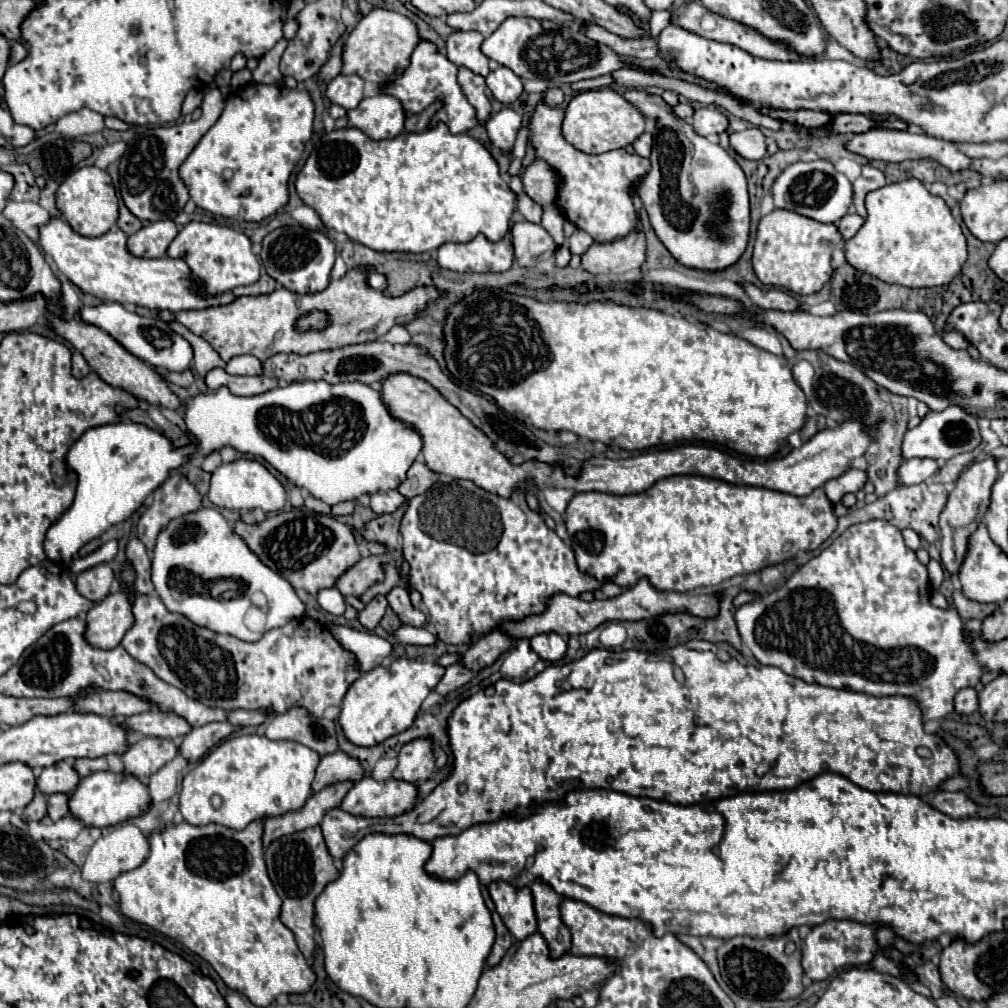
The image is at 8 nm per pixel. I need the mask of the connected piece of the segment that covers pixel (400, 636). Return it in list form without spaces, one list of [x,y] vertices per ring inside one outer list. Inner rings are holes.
[[[401,626],[395,632],[395,638],[401,644],[421,644],[421,646],[429,646],[429,644],[437,642],[437,636],[431,630],[427,630],[427,628],[409,628],[409,626]]]

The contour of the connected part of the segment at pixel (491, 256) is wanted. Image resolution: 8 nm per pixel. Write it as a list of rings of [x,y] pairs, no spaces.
[[[511,230],[499,242],[479,236],[465,244],[443,244],[437,262],[455,272],[505,272],[515,262]]]

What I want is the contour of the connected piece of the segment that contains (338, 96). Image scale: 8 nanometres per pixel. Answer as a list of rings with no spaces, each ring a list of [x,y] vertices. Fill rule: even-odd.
[[[339,74],[329,82],[325,94],[333,104],[343,106],[345,110],[353,110],[363,100],[363,80],[357,74]]]

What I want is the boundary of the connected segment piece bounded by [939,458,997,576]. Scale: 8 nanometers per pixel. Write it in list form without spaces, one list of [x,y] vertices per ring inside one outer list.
[[[985,458],[981,462],[975,462],[971,468],[963,470],[955,490],[947,498],[947,504],[941,512],[939,528],[941,528],[941,562],[951,576],[959,574],[959,568],[969,550],[969,536],[977,530],[979,522],[983,520],[983,516],[991,504],[991,486],[995,484],[995,480],[997,480],[995,460]]]

